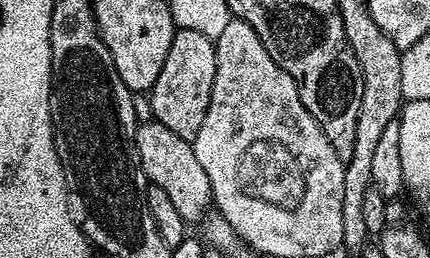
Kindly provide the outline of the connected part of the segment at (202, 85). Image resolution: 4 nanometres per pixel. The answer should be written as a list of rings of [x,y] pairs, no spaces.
[[[195,29],[174,30],[167,61],[163,61],[163,70],[152,91],[148,92],[154,120],[167,125],[171,133],[190,141],[199,133],[203,117],[207,117],[207,105],[211,105],[216,52],[214,40],[203,37],[203,33],[195,33]]]

